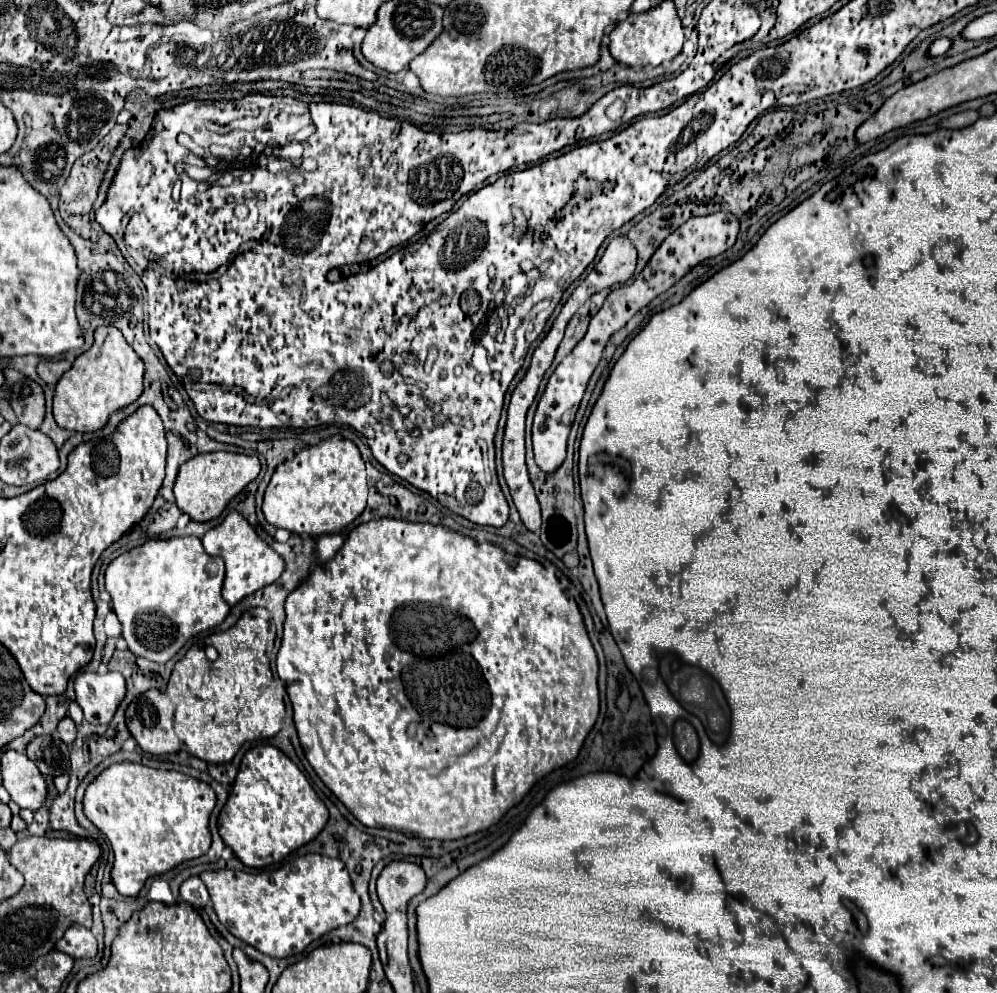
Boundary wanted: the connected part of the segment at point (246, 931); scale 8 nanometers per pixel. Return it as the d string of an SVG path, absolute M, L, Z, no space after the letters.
M318 853L290 859L280 869L244 873L232 869L204 871L200 875L208 887L220 923L238 939L270 957L302 953L314 939L356 919L360 897L356 895L346 865Z

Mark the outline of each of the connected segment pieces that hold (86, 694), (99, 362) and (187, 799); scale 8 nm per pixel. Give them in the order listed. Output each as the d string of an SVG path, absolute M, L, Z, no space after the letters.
M108 671L104 675L100 673L80 673L74 681L74 689L76 689L76 703L82 707L84 711L84 719L92 725L106 725L112 721L116 707L120 705L120 701L126 695L126 685L124 685L124 677L116 671Z
M102 325L94 331L94 345L76 357L74 365L60 377L54 389L54 419L68 431L98 431L106 425L108 415L116 409L134 403L142 393L144 363L126 343L124 335Z
M140 763L110 765L88 785L84 795L84 815L112 845L112 881L124 897L136 897L148 877L208 851L212 841L208 819L214 805L216 795L204 781L180 771L152 769Z

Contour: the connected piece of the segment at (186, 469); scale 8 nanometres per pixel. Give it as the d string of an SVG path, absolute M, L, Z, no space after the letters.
M204 453L186 461L176 477L174 495L176 505L182 513L190 515L194 521L216 519L230 499L234 499L250 481L260 473L260 461L254 455L236 455L236 453Z

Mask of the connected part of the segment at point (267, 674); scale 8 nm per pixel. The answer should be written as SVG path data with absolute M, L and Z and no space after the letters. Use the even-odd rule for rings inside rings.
M252 607L242 613L238 623L228 631L212 633L210 637L194 643L184 659L174 665L172 677L164 691L168 699L168 707L172 707L172 721L176 723L176 735L180 735L180 743L184 743L184 751L190 755L208 761L208 763L228 763L236 751L246 741L268 739L280 731L280 723L284 717L284 683L278 679L274 671L276 659L276 627L272 615L264 607ZM212 645L218 649L220 657L210 663L204 655L204 647Z

